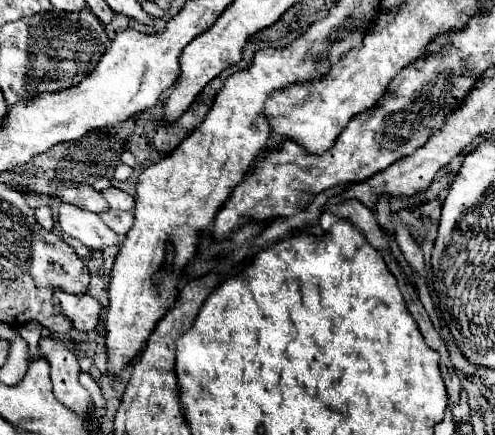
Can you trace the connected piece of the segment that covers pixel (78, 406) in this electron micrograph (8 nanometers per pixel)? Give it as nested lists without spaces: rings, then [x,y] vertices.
[[[57,336],[41,338],[39,350],[49,358],[51,364],[51,382],[55,398],[75,414],[89,412],[91,398],[89,392],[79,384],[79,362],[75,354],[65,346],[65,342]]]

